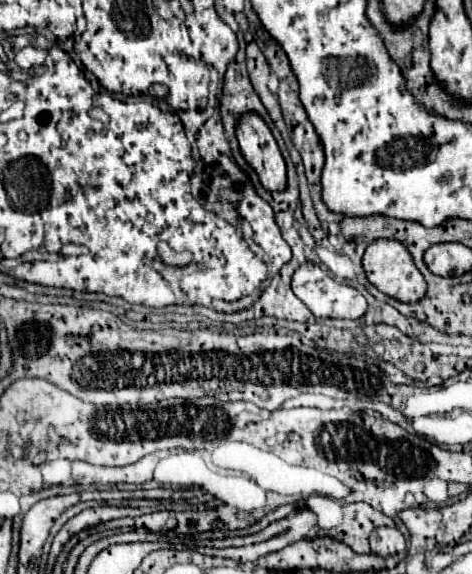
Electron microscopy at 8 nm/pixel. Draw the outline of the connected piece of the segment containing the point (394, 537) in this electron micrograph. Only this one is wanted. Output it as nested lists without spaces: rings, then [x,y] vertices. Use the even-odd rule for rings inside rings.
[[[378,527],[370,535],[370,549],[378,557],[390,557],[404,551],[406,543],[396,527]]]

